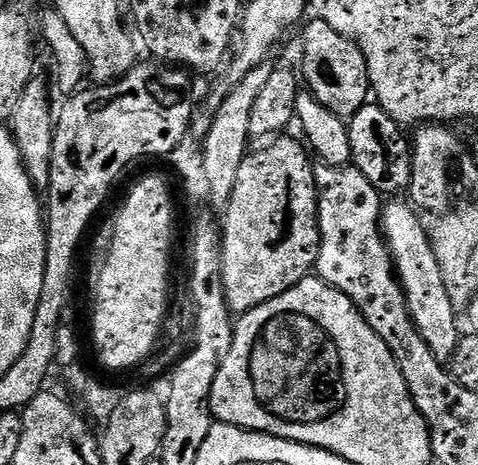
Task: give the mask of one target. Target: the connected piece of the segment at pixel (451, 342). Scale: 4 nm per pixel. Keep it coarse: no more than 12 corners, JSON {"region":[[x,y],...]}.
{"region":[[395,198],[381,221],[407,305],[447,366],[461,320],[420,213]]}

